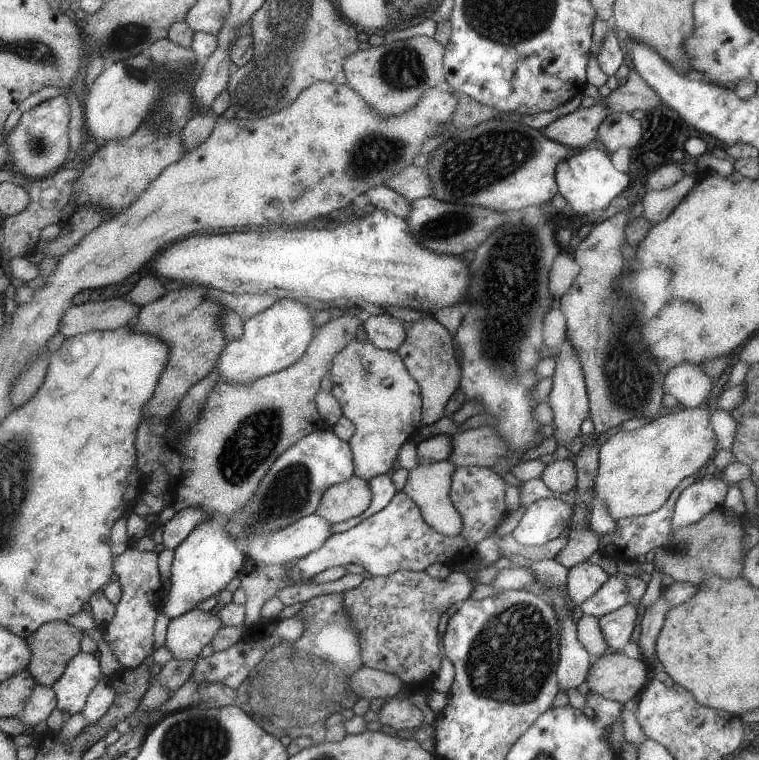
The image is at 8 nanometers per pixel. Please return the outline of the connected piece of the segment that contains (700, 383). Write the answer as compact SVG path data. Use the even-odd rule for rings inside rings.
M683 362L683 364L679 364L679 366L675 366L673 370L667 372L667 380L663 380L662 384L663 394L673 396L678 402L678 407L682 407L683 409L695 408L695 406L699 406L699 404L705 402L711 388L711 381L712 378L709 378L703 372L702 368Z

